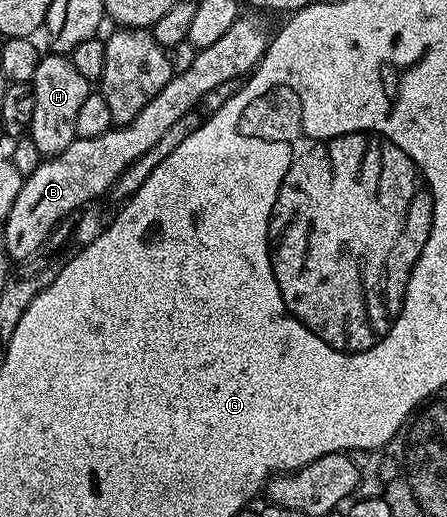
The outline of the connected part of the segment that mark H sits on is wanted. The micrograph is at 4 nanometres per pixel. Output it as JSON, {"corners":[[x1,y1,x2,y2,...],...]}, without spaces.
{"corners":[[53,52,41,57,31,84,34,88,34,120,30,136,41,156,45,159,53,158,66,151,77,138,74,120,78,120,78,111,82,109,90,92,90,84,86,76,81,76,78,68,74,68,71,57]]}

